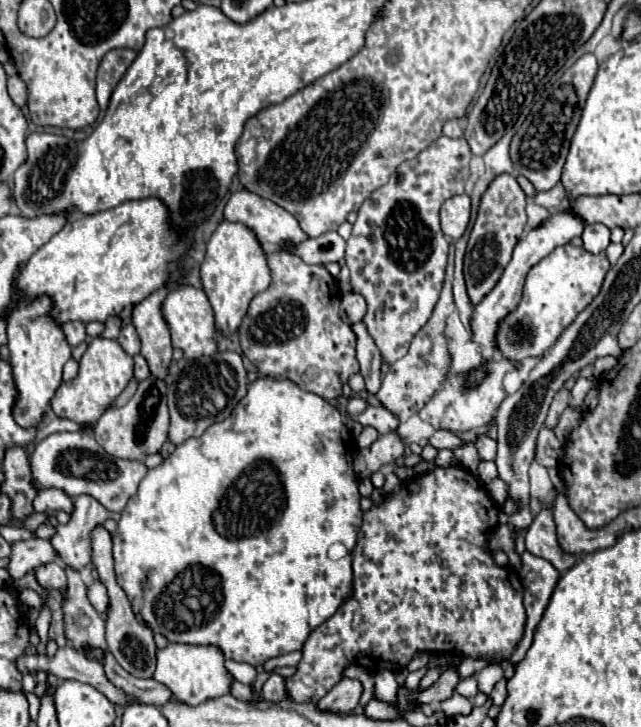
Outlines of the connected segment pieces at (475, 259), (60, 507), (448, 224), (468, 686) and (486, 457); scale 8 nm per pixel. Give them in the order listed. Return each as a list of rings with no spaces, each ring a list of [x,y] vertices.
[[[506,173],[498,175],[482,195],[478,217],[472,227],[468,249],[464,255],[464,277],[472,305],[478,305],[494,289],[512,257],[512,251],[524,227],[526,227],[526,195],[516,183],[516,177]]]
[[[44,489],[38,491],[38,497],[34,499],[34,511],[36,513],[44,513],[44,511],[66,511],[72,513],[74,511],[74,501],[70,495],[64,495],[64,491],[60,489]]]
[[[456,195],[448,199],[440,209],[442,219],[442,231],[450,239],[460,239],[468,227],[470,221],[470,197],[468,195]]]
[[[468,677],[468,679],[460,681],[460,683],[458,683],[458,687],[456,687],[456,691],[458,691],[460,695],[468,697],[468,699],[476,697],[476,693],[478,693],[478,685],[476,685],[476,679],[474,679],[474,677]]]
[[[478,435],[474,441],[474,447],[478,451],[480,461],[494,461],[496,457],[496,441],[490,439],[488,435]]]

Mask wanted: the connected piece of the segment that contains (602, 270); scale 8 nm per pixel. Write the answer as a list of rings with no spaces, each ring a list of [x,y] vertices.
[[[570,243],[556,247],[550,255],[538,261],[526,277],[520,305],[500,323],[496,335],[500,353],[510,361],[522,361],[530,355],[546,353],[574,317],[598,295],[608,267],[606,253],[592,255],[584,247],[574,247]]]

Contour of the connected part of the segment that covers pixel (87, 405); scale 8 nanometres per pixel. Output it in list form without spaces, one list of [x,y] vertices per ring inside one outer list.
[[[94,337],[88,343],[86,353],[78,361],[78,375],[72,381],[62,383],[56,389],[56,395],[52,397],[52,411],[62,419],[72,419],[82,427],[94,425],[98,417],[104,413],[104,409],[110,407],[110,403],[124,391],[128,381],[132,379],[134,363],[132,357],[120,347],[114,339]]]

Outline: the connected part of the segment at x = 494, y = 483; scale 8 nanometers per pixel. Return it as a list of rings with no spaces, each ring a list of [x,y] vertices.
[[[492,479],[488,485],[486,485],[486,489],[488,489],[488,493],[492,495],[492,499],[498,503],[498,505],[504,505],[504,501],[506,501],[506,495],[508,495],[508,487],[506,487],[506,483],[502,481],[502,479]]]

